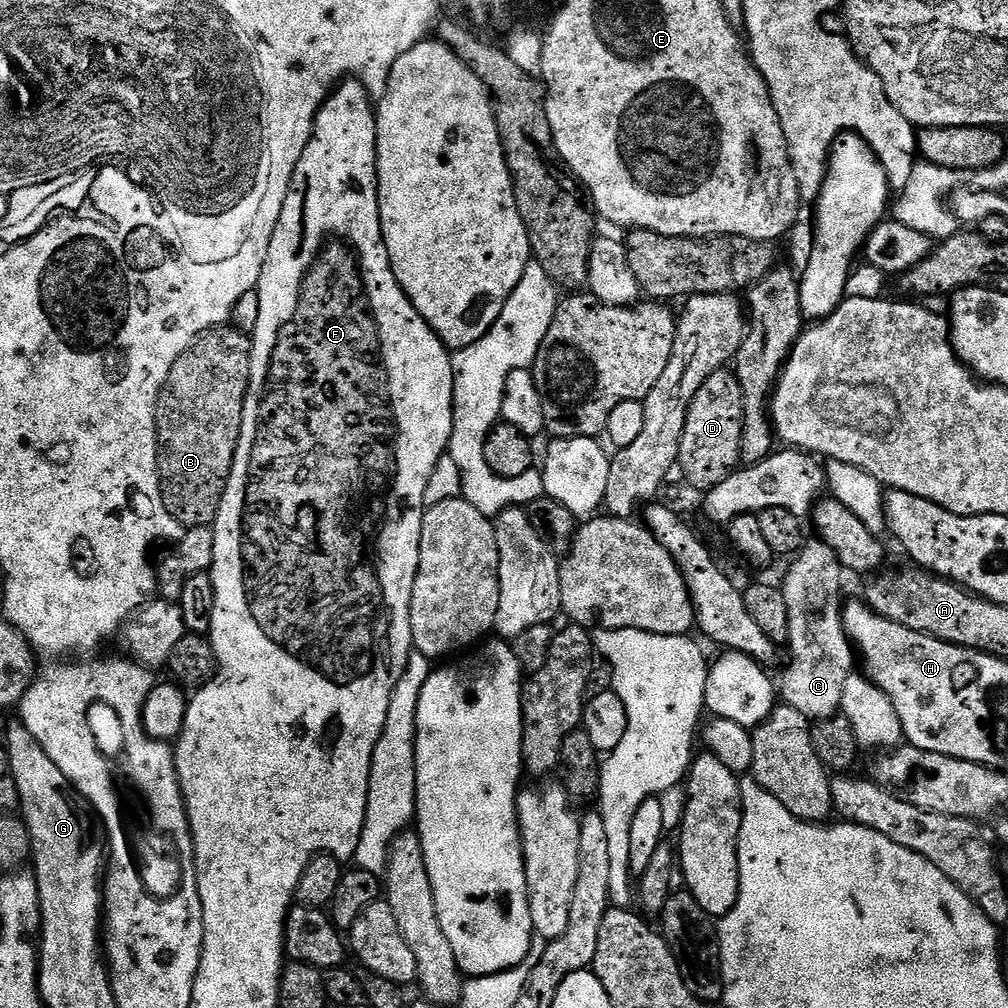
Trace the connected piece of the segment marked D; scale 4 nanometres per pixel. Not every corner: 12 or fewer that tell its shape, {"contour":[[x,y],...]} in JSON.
{"contour":[[710,374],[682,430],[684,484],[706,494],[741,467],[742,386]]}

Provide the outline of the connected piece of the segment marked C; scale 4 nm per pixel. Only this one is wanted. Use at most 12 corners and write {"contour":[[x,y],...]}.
{"contour":[[812,538],[791,557],[788,669],[809,722],[840,712],[853,675],[846,570]]}

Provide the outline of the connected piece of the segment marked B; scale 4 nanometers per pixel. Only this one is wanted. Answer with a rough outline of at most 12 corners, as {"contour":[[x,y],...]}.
{"contour":[[204,332],[156,403],[166,510],[215,525],[242,434],[251,339]]}

